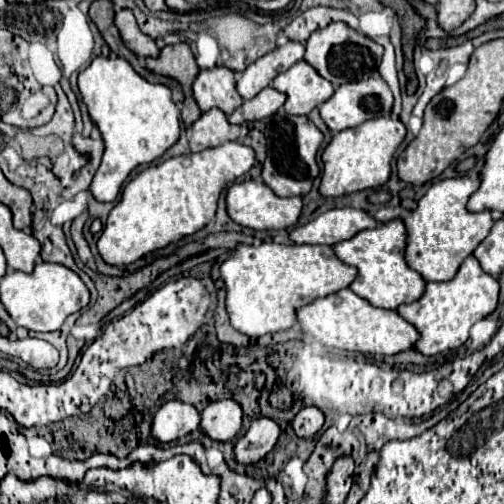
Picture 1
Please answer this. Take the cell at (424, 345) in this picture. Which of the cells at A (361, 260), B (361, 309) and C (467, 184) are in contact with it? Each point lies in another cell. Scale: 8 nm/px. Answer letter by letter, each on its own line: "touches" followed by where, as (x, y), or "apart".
A: touches (413, 301)
B: touches (412, 325)
C: touches (454, 274)

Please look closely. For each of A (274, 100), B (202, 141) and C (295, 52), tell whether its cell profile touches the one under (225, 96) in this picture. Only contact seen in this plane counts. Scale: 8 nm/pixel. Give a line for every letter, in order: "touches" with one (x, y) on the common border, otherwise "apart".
A: touches (236, 108)
B: touches (218, 109)
C: touches (236, 88)

